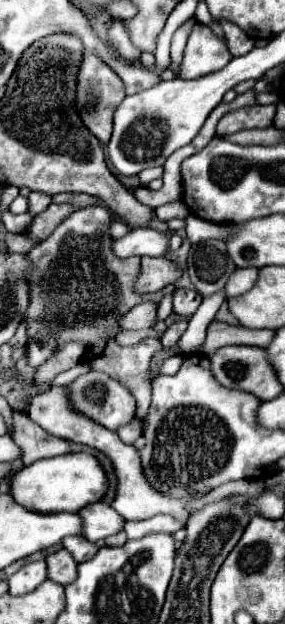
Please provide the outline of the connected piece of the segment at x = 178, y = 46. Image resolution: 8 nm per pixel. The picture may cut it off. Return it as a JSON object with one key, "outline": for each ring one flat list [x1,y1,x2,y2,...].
{"outline":[[188,18,172,36,172,44,170,44,170,60,172,60,172,72,178,74,178,66,182,64,182,52,186,46,186,40,192,32,192,26,196,24,196,18]]}

